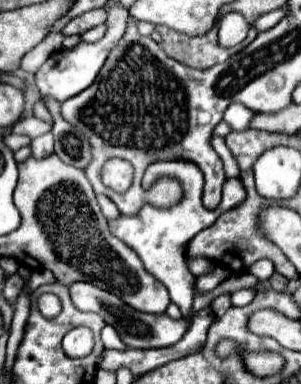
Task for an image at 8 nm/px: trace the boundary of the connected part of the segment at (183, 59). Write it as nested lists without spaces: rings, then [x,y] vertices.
[[[218,21],[210,33],[202,37],[188,37],[174,29],[166,29],[164,25],[156,25],[156,31],[162,35],[162,49],[166,55],[194,69],[208,69],[242,51],[242,43],[230,49],[218,47]]]

